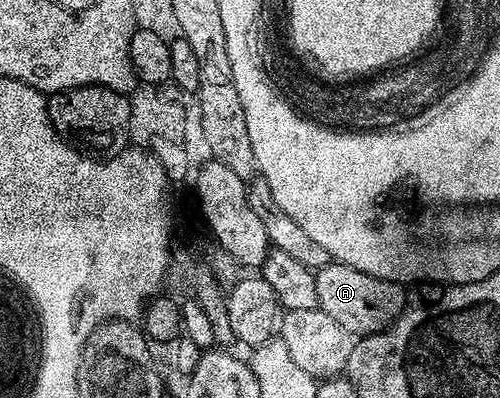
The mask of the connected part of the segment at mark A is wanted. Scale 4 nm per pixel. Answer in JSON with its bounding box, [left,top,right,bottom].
[314,262,408,337]

